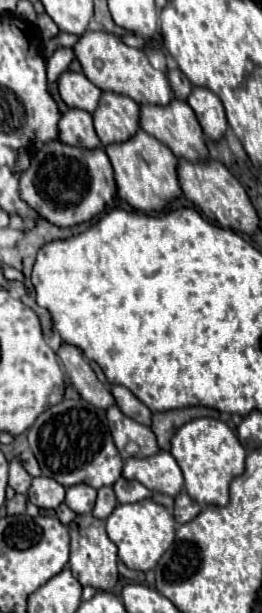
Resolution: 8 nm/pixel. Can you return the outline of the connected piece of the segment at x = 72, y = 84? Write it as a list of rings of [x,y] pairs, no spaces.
[[[64,72],[58,80],[58,90],[70,108],[80,108],[90,114],[96,110],[102,96],[102,90],[94,86],[82,72]]]

